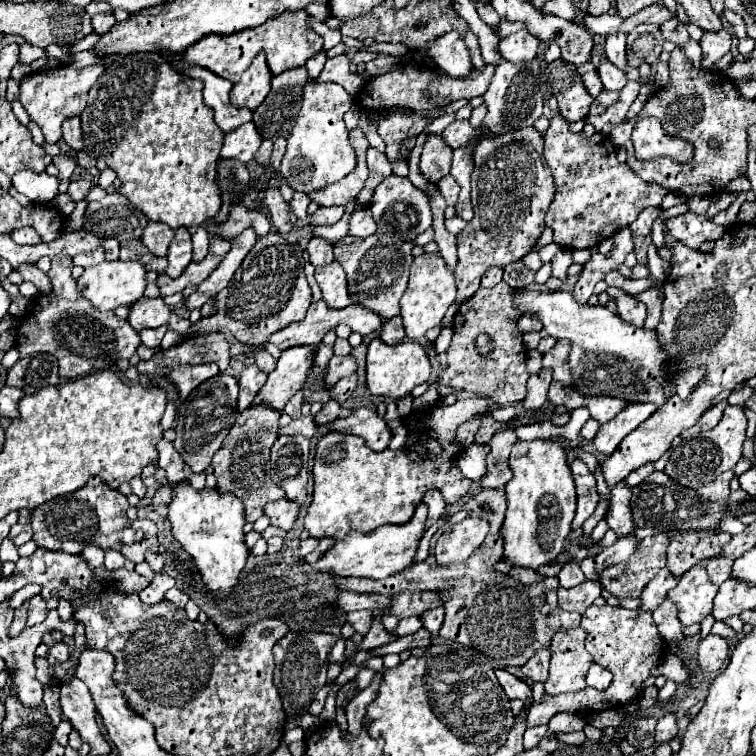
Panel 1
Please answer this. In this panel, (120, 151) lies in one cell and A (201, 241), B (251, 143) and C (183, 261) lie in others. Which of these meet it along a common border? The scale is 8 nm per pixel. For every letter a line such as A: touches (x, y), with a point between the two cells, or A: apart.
A: touches (198, 226)
B: touches (221, 147)
C: touches (184, 227)

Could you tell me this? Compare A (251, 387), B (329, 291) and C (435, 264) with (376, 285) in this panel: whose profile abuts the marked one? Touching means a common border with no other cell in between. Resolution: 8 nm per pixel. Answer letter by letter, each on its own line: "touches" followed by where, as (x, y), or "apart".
A: apart
B: touches (346, 279)
C: touches (406, 286)

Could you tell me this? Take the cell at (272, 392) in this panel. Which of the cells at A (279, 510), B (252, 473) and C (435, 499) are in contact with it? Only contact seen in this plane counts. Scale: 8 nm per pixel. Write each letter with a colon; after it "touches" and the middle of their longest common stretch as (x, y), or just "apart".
A: apart
B: touches (267, 406)
C: apart

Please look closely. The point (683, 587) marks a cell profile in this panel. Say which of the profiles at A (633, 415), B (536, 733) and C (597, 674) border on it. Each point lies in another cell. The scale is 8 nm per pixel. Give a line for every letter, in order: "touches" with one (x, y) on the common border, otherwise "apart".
A: apart
B: apart
C: apart

